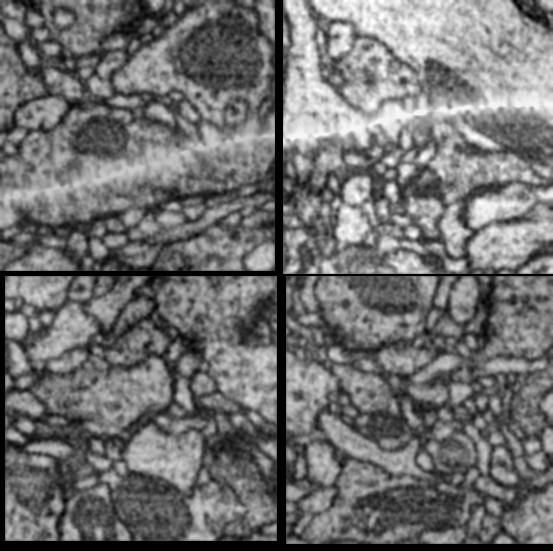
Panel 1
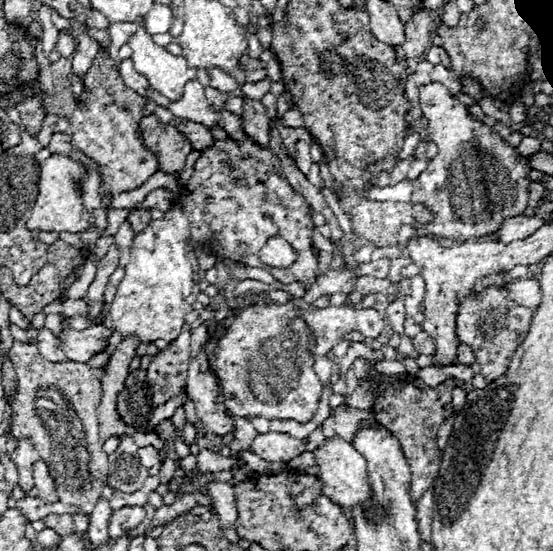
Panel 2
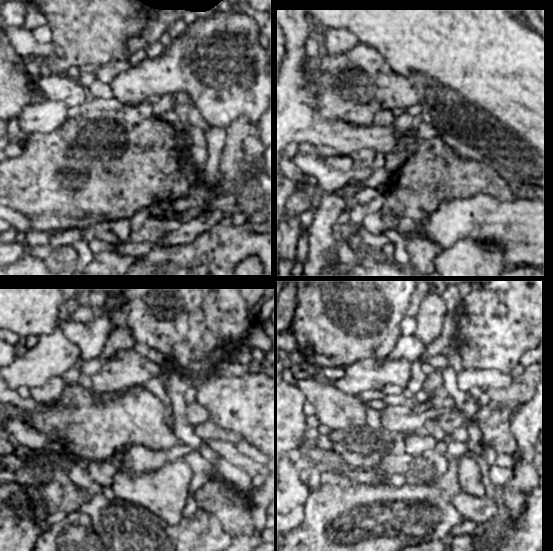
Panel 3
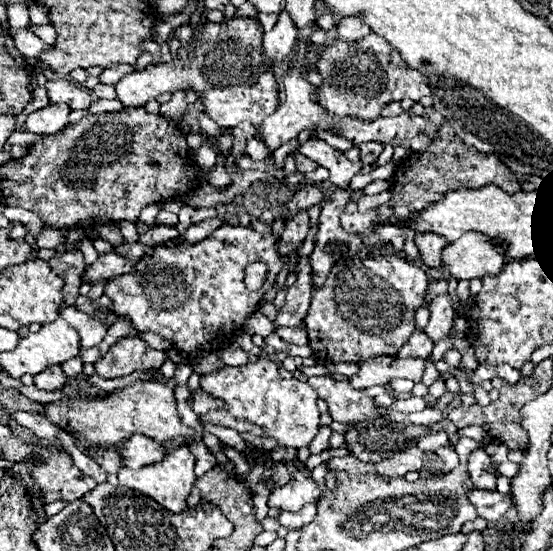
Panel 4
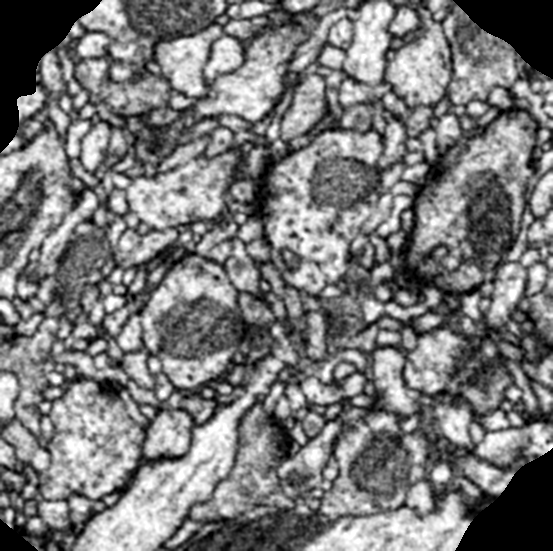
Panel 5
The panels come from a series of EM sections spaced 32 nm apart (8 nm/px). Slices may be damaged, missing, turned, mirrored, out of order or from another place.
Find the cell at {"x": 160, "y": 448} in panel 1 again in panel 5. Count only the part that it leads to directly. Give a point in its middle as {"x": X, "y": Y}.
{"x": 182, "y": 60}

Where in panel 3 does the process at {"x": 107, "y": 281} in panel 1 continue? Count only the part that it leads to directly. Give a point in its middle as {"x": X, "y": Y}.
{"x": 85, "y": 313}

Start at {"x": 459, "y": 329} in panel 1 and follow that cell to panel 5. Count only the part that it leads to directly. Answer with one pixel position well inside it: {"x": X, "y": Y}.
{"x": 129, "y": 341}

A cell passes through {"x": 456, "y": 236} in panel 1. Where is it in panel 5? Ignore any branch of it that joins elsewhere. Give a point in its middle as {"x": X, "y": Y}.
{"x": 202, "y": 410}

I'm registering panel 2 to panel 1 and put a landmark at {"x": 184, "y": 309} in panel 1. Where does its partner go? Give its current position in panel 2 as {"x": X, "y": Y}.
{"x": 210, "y": 182}

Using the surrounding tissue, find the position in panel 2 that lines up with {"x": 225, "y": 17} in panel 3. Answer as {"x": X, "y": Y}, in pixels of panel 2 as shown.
{"x": 519, "y": 178}

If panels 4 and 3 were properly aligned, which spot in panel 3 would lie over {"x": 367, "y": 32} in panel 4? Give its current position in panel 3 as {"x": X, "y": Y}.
{"x": 358, "y": 41}

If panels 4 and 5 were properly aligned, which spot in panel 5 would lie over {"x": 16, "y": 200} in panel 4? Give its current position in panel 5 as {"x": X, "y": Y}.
{"x": 500, "y": 122}

